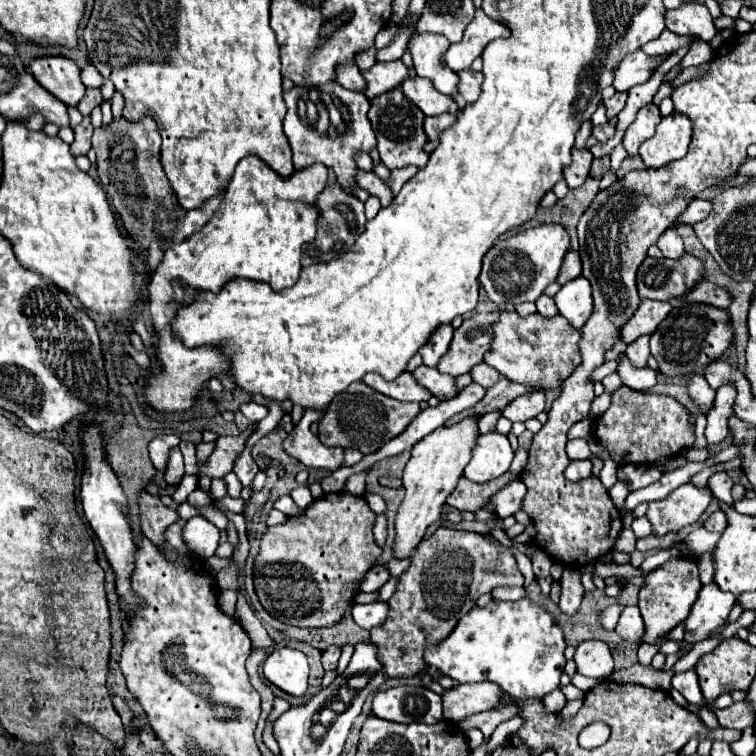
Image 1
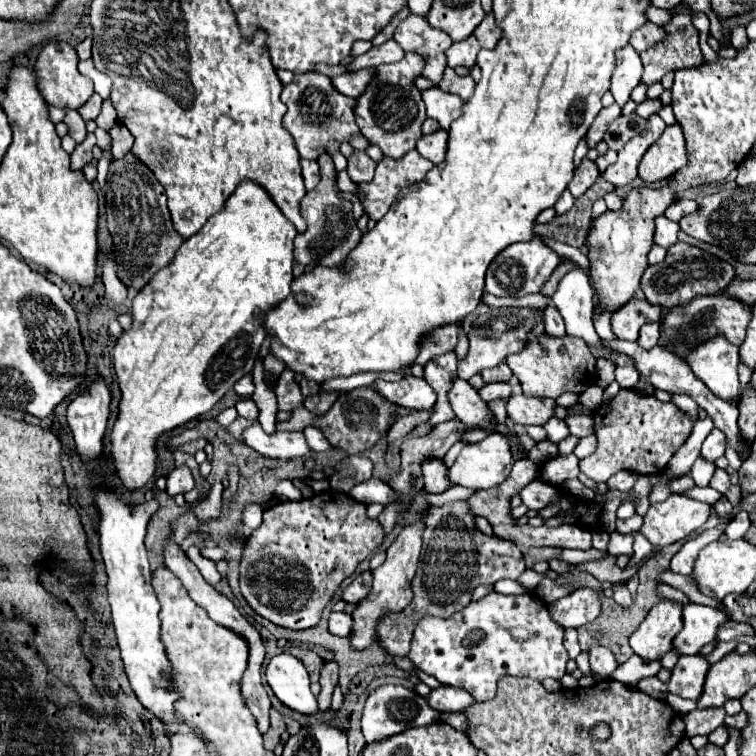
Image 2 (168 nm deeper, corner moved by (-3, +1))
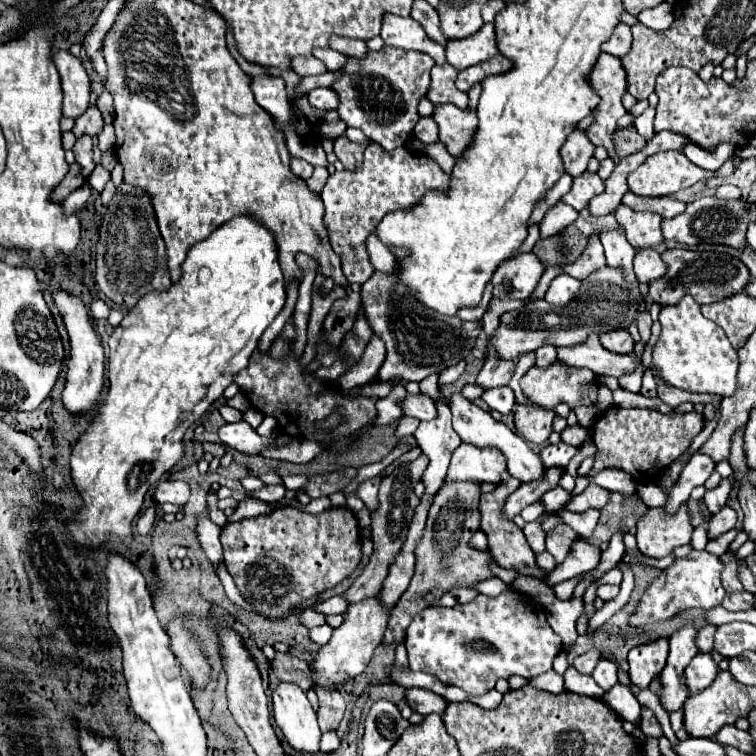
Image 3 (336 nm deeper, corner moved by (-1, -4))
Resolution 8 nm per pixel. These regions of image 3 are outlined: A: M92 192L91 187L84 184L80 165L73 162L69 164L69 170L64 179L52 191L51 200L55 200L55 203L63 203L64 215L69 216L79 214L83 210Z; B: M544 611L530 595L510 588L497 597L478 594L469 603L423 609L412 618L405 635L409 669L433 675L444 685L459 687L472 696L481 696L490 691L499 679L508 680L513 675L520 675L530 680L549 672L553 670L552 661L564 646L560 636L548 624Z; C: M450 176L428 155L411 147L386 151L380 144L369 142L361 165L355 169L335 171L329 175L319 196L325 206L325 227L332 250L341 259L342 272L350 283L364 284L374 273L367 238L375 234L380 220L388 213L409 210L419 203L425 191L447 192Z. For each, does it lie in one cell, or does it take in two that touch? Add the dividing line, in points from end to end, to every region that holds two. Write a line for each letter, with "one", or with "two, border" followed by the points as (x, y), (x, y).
A: two, border (83, 183), (73, 191), (64, 202)
B: one
C: one

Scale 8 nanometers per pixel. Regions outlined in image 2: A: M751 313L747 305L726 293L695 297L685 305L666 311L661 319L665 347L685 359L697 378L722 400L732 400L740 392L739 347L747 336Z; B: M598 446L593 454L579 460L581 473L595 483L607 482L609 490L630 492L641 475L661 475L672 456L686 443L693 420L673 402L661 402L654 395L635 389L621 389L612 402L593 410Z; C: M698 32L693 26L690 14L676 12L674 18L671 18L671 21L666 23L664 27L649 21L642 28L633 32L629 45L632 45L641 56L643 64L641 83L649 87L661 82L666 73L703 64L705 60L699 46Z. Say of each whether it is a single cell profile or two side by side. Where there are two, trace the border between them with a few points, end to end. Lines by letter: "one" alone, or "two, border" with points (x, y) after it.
A: two, border (738, 347), (723, 336), (714, 336), (700, 343), (685, 359)
B: two, border (640, 475), (631, 469), (620, 469), (607, 481)
C: two, border (664, 27), (667, 33), (666, 36), (640, 53)

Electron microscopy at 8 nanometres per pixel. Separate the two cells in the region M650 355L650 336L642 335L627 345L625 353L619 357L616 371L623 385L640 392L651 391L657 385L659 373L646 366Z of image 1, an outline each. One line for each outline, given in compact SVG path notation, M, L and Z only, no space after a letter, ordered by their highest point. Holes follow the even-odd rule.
M642 335L634 343L628 344L624 356L629 358L635 367L646 367L650 353L650 336Z
M620 355L617 371L619 378L622 379L623 385L630 387L630 389L648 392L657 385L660 380L658 372L653 371L646 367L635 367L631 364L629 358Z

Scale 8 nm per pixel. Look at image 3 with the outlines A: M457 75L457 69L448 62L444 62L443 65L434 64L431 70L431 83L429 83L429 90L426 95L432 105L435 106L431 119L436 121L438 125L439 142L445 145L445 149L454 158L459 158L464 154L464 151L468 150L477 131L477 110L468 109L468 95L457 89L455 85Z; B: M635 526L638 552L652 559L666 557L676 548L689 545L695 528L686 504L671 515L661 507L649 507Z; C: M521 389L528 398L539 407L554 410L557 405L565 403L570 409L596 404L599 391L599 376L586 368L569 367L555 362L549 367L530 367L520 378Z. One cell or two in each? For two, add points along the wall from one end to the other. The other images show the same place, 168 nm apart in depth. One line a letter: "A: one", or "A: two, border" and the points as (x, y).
A: two, border (435, 106), (451, 103), (460, 109), (467, 108)
B: one
C: one

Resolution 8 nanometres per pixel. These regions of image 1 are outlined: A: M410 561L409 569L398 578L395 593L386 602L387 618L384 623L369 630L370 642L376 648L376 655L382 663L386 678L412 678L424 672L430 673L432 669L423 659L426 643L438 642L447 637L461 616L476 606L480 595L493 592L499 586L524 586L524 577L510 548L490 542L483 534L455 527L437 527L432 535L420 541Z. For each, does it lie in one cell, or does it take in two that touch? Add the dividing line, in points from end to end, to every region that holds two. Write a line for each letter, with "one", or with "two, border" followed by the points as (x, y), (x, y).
A: one

